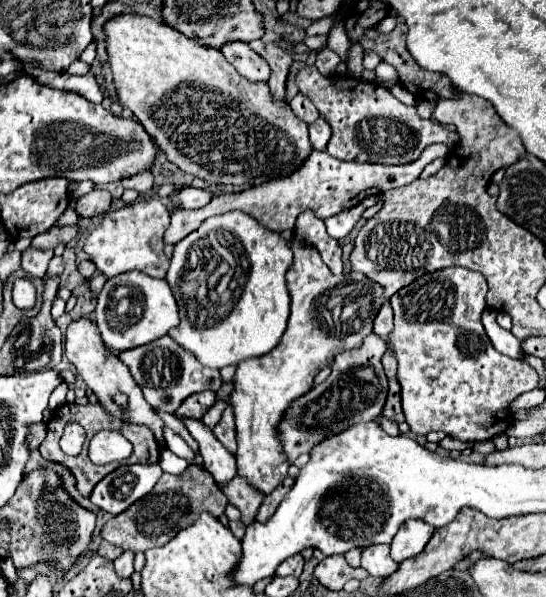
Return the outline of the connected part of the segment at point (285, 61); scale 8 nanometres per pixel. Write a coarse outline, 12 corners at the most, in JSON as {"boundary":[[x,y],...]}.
{"boundary":[[249,44],[271,66],[267,80],[275,102],[285,102],[293,58],[275,44]]}

